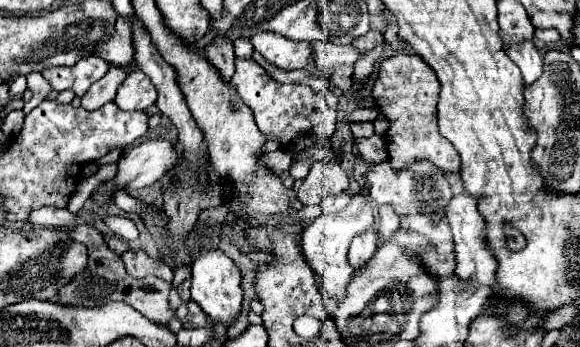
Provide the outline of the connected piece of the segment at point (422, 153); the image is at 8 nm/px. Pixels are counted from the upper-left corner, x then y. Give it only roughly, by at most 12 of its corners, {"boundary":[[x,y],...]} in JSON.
{"boundary":[[418,55],[382,61],[372,87],[388,163],[460,173],[438,133],[438,77]]}

